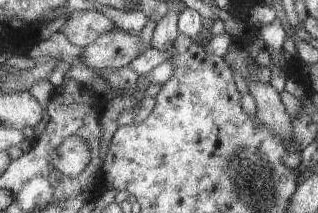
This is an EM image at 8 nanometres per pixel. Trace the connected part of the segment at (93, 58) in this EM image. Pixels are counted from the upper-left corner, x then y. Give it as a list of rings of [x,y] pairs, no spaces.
[[[116,27],[112,32],[102,34],[92,44],[85,46],[78,63],[86,64],[95,71],[124,68],[148,49],[142,48],[140,35],[140,32],[132,35]]]

